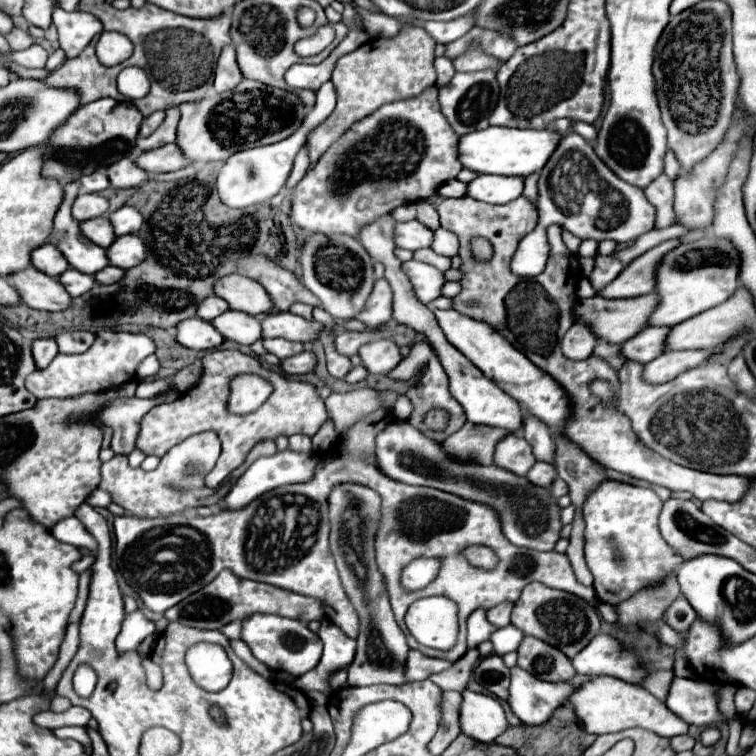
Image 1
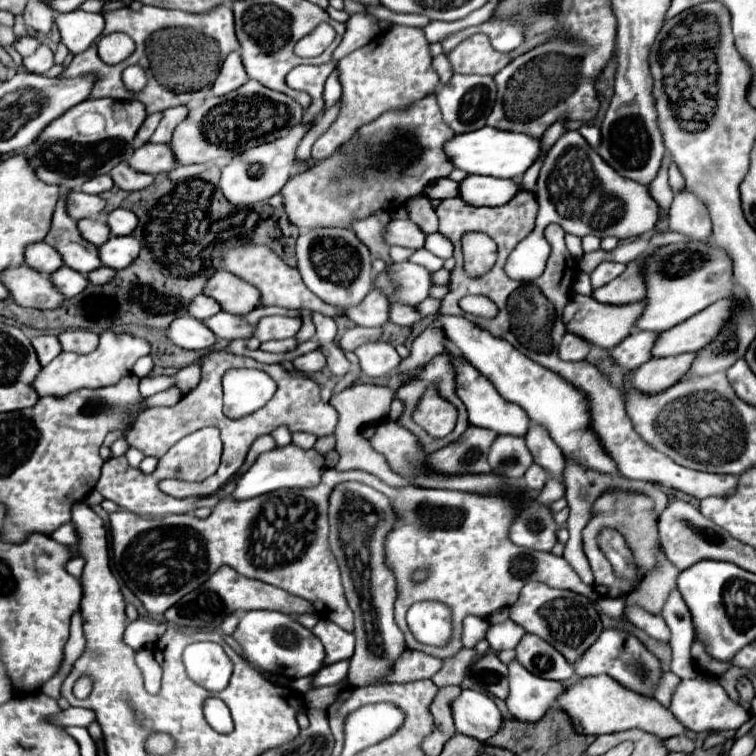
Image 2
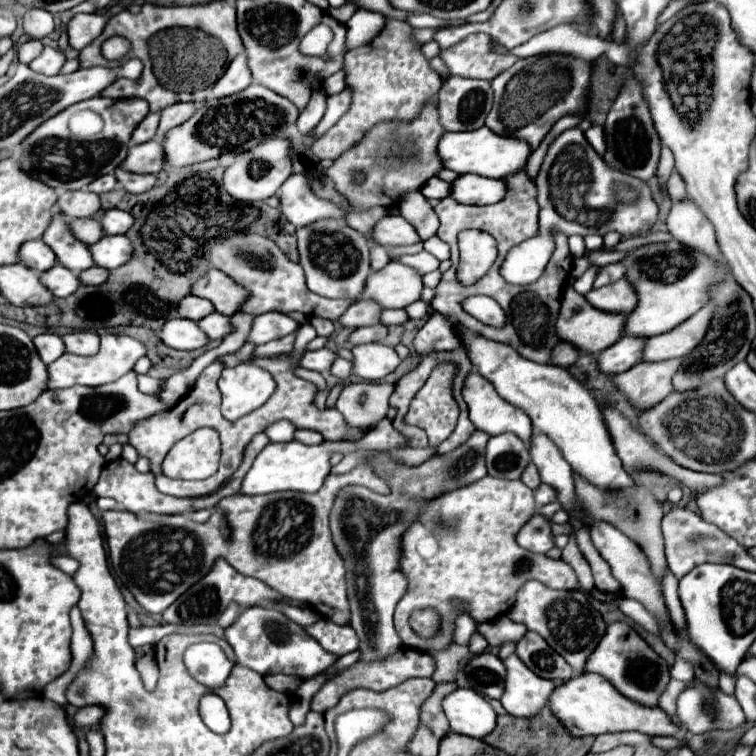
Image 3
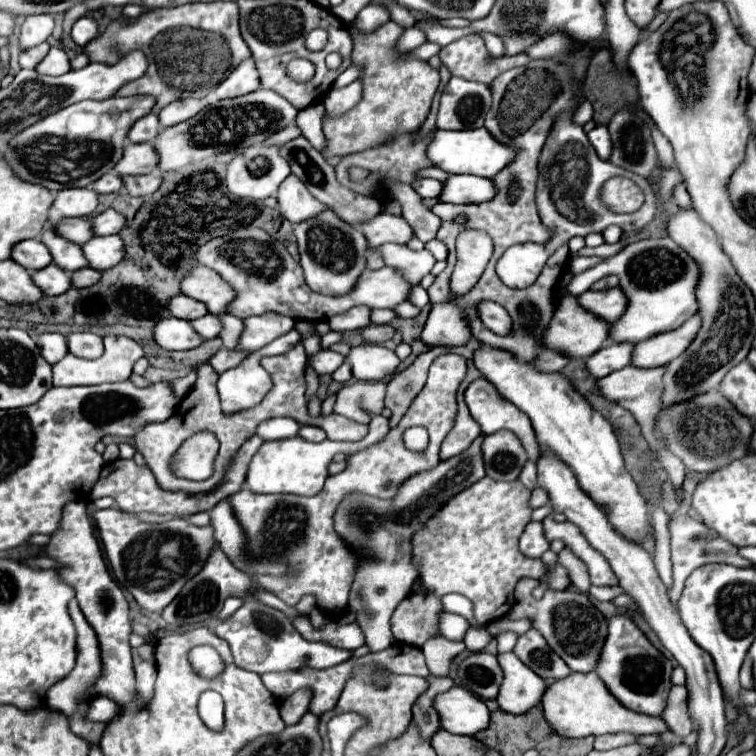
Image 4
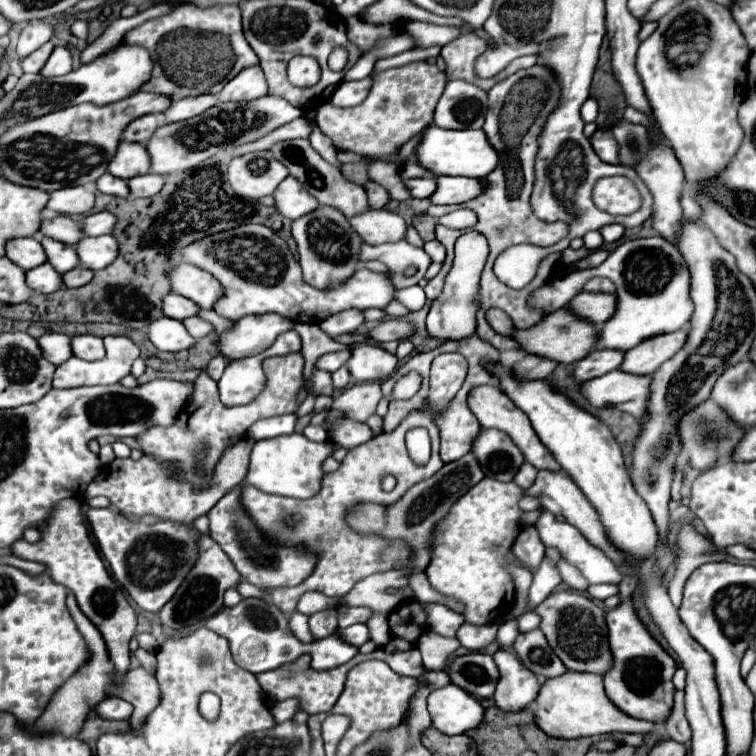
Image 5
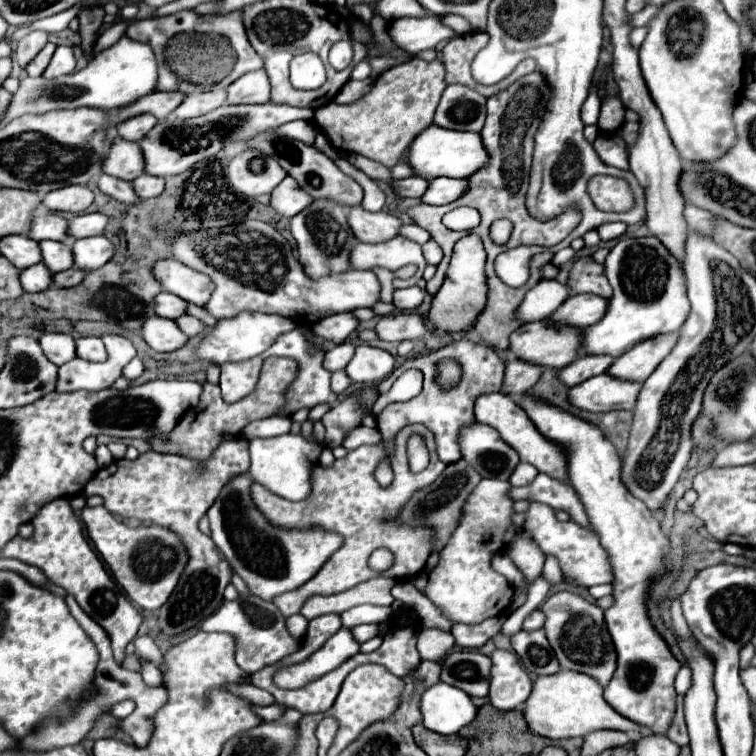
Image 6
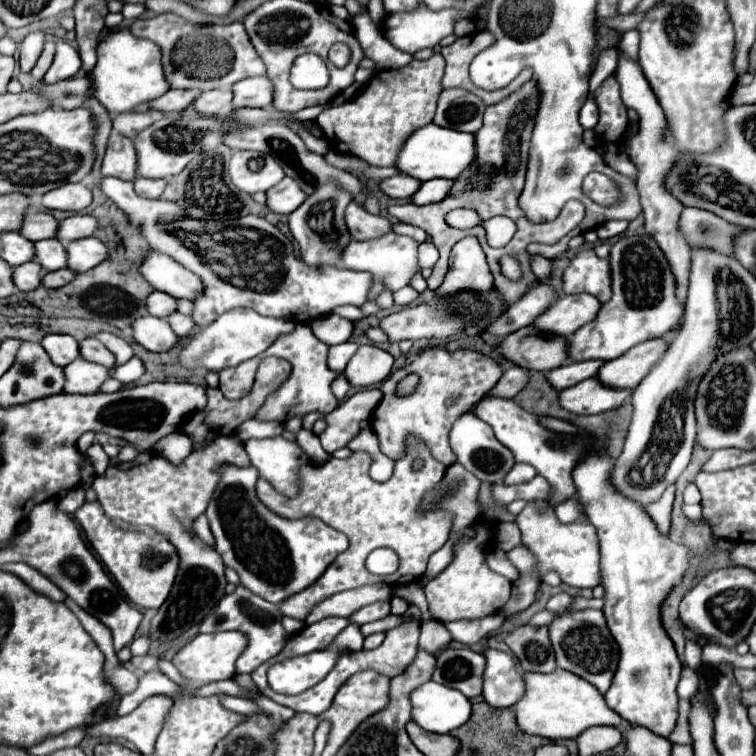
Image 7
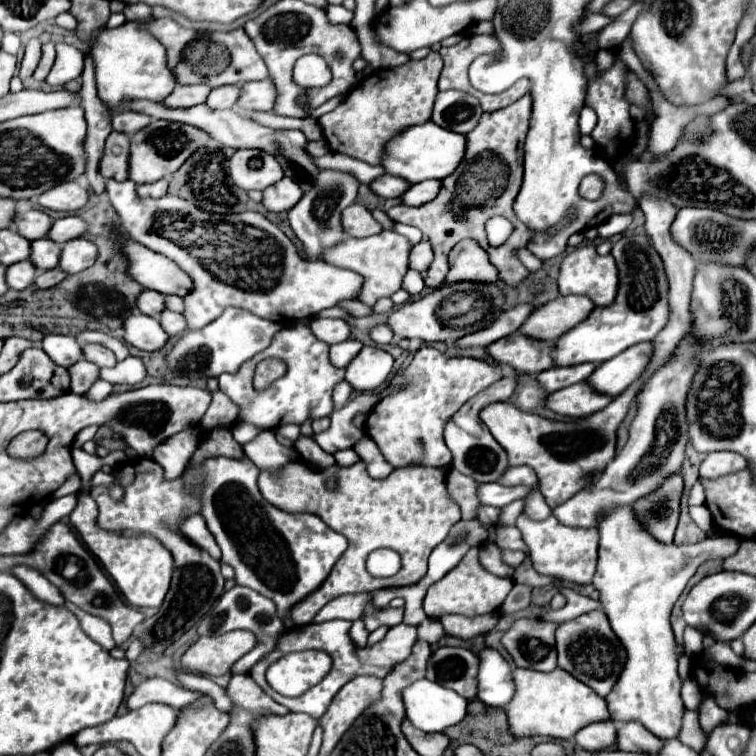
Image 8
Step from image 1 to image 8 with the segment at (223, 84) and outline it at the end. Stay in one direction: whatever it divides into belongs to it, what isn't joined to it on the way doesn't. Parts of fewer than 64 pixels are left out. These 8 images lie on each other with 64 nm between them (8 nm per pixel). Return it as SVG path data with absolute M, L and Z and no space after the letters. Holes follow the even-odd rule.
M272 80L246 82L242 96L238 98L238 106L242 110L272 112L274 104L276 104L276 86L274 86Z

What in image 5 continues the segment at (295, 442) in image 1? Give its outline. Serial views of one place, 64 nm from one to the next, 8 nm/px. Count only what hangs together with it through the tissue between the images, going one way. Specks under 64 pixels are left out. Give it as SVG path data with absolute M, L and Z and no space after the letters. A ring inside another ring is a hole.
M306 426L304 436L314 440L314 442L326 442L328 440L328 434L326 434L324 426Z

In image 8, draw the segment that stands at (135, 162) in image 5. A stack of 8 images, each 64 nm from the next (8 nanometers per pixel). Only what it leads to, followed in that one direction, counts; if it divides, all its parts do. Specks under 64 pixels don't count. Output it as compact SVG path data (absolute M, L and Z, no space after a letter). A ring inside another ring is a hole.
M110 132L106 138L104 154L100 158L100 174L112 180L126 180L126 158L128 158L128 136L122 132Z

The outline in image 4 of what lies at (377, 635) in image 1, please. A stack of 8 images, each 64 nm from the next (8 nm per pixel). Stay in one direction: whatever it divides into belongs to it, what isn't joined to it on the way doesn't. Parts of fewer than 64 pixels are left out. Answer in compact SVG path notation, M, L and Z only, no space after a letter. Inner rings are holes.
M478 436L478 440L472 442L472 446L470 446L470 450L466 450L466 454L458 454L458 458L450 458L450 460L440 462L434 470L416 474L414 478L404 482L402 490L398 490L398 494L392 500L370 498L366 494L350 494L338 506L338 510L336 510L336 530L338 530L338 534L352 548L356 548L358 554L362 554L362 556L374 554L376 558L380 558L380 560L364 560L360 564L358 574L356 574L354 584L352 584L352 590L350 590L350 602L348 602L350 608L358 614L356 624L362 626L364 636L366 636L366 646L370 648L370 652L386 650L386 648L390 648L396 642L392 632L390 632L390 614L402 602L402 598L406 598L406 594L410 594L412 582L418 578L418 564L414 562L414 552L412 552L412 538L414 538L414 534L438 510L442 510L442 506L450 498L454 498L456 494L460 494L462 490L466 490L468 486L472 486L474 482L478 482L484 476L484 462L482 462L482 452L480 452L480 442L482 442L482 436Z

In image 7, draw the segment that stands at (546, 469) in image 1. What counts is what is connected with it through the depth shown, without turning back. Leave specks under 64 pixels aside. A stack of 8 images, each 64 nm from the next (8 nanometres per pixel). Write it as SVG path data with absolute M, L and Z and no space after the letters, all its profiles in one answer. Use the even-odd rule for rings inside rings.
M514 464L514 468L506 474L504 484L522 484L522 482L530 482L536 476L536 470L528 464Z

